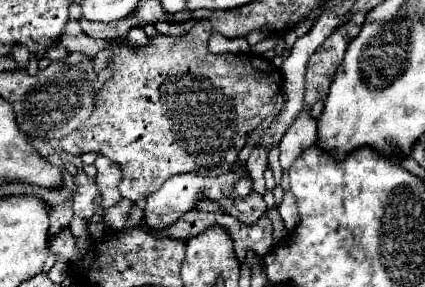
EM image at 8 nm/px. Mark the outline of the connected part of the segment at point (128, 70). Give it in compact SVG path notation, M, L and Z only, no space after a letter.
M196 20L190 32L178 38L156 34L148 46L140 48L140 52L130 52L132 46L120 46L112 58L116 74L106 80L96 94L94 114L78 130L64 136L60 148L74 156L96 152L120 164L120 192L132 202L156 192L162 182L174 174L194 172L200 176L218 176L228 172L238 160L250 134L274 114L282 74L270 60L258 54L212 54L208 50L210 36L210 22Z

